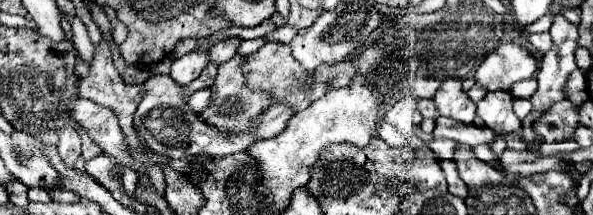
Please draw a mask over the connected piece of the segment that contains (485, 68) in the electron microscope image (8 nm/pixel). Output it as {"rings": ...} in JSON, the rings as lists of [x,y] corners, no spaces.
{"rings":[[[515,42],[493,50],[475,72],[475,82],[487,90],[507,90],[519,80],[533,78],[537,70],[535,56]]]}

